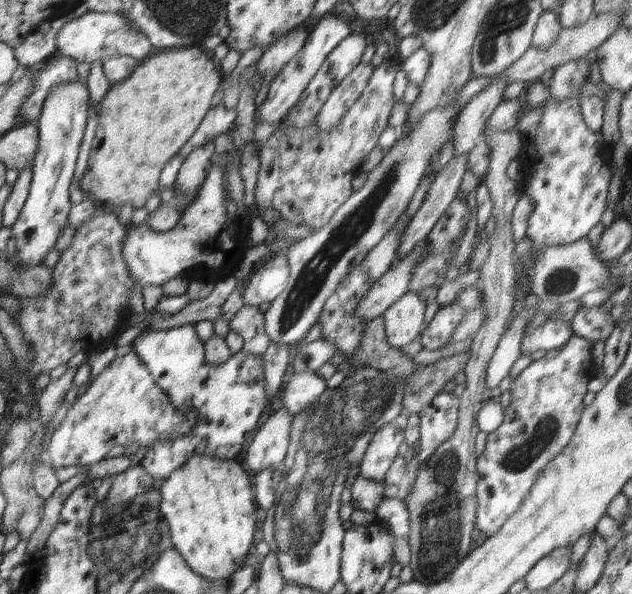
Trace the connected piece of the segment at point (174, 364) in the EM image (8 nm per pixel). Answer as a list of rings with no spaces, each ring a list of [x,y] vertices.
[[[187,324],[181,327],[169,329],[153,329],[147,327],[136,337],[133,352],[147,366],[155,384],[164,390],[169,397],[169,402],[176,409],[193,408],[198,410],[198,418],[195,431],[178,441],[155,442],[153,447],[145,454],[140,462],[147,475],[157,480],[165,480],[175,469],[185,465],[187,460],[195,455],[207,455],[223,461],[236,459],[249,436],[249,432],[255,429],[261,414],[270,405],[264,385],[264,374],[262,357],[239,351],[232,354],[224,363],[210,365],[204,359],[204,341],[202,341],[195,330],[195,325]]]

